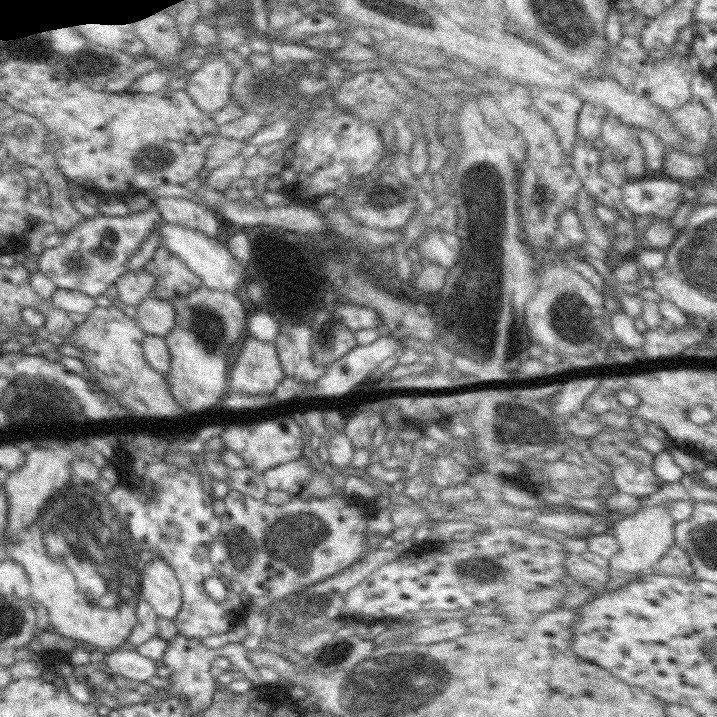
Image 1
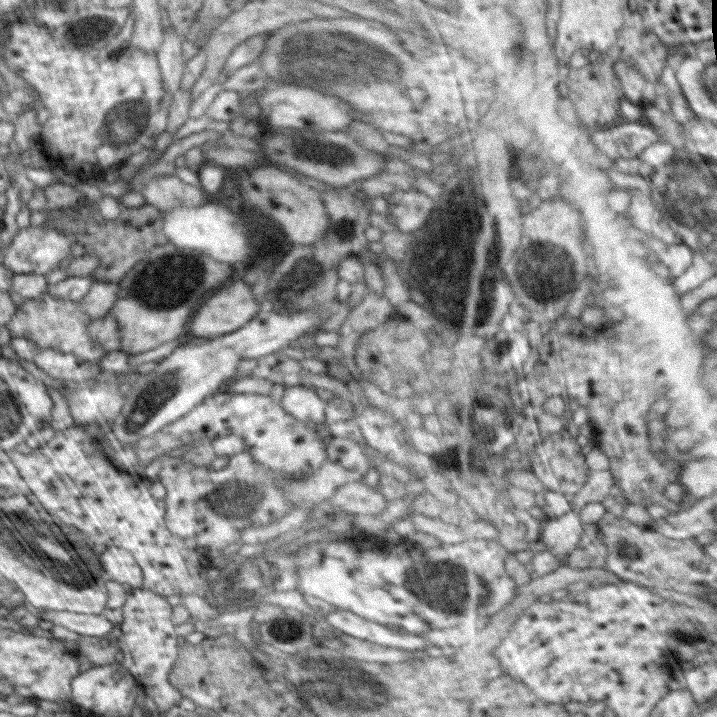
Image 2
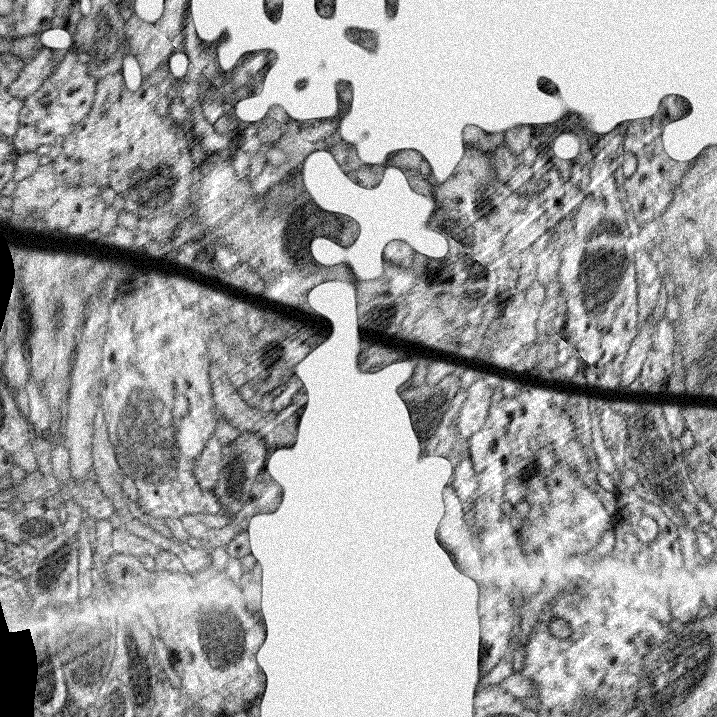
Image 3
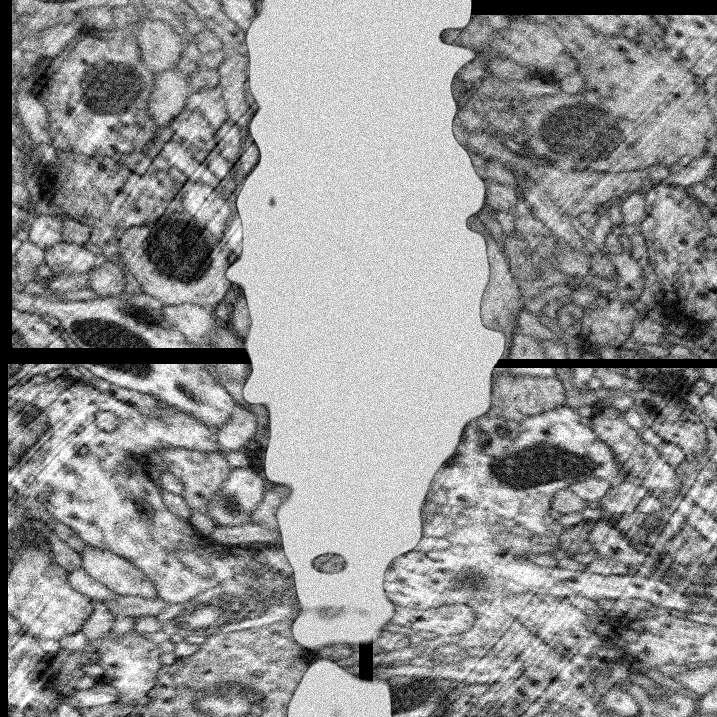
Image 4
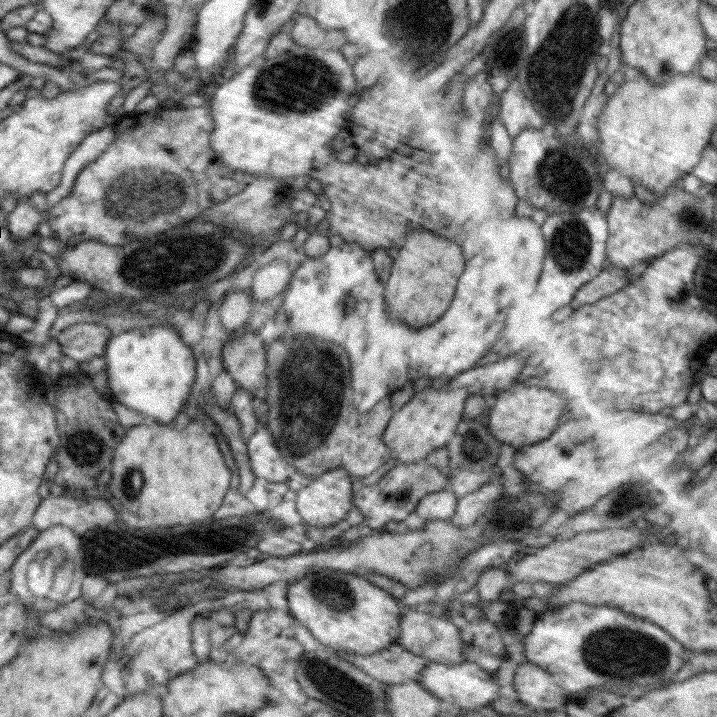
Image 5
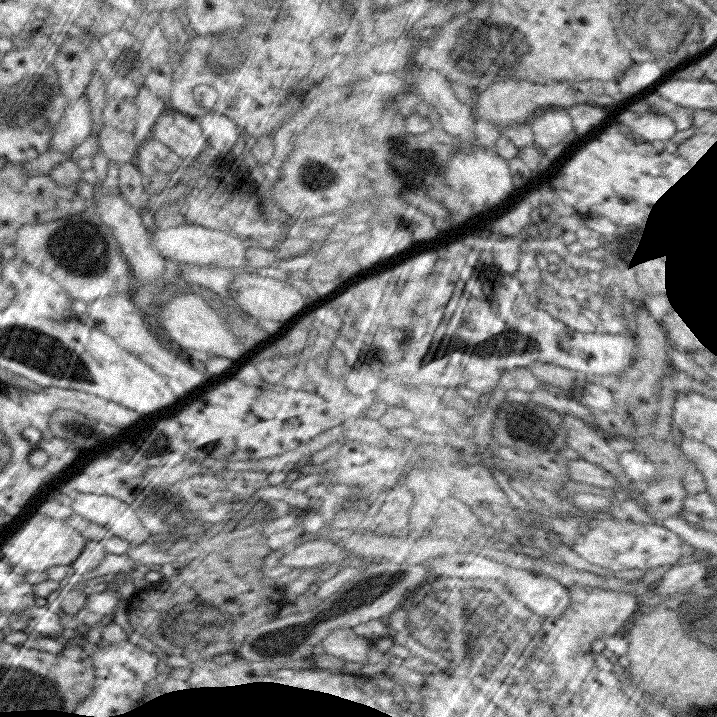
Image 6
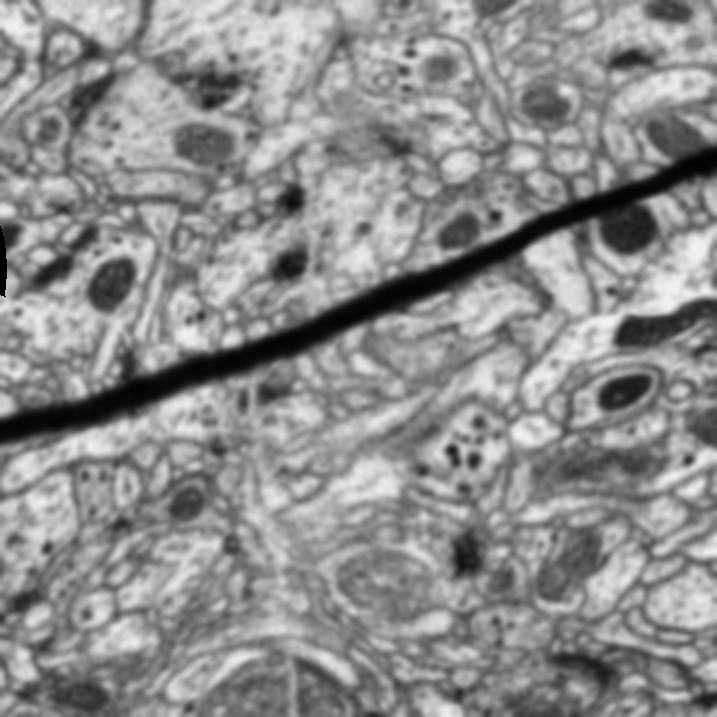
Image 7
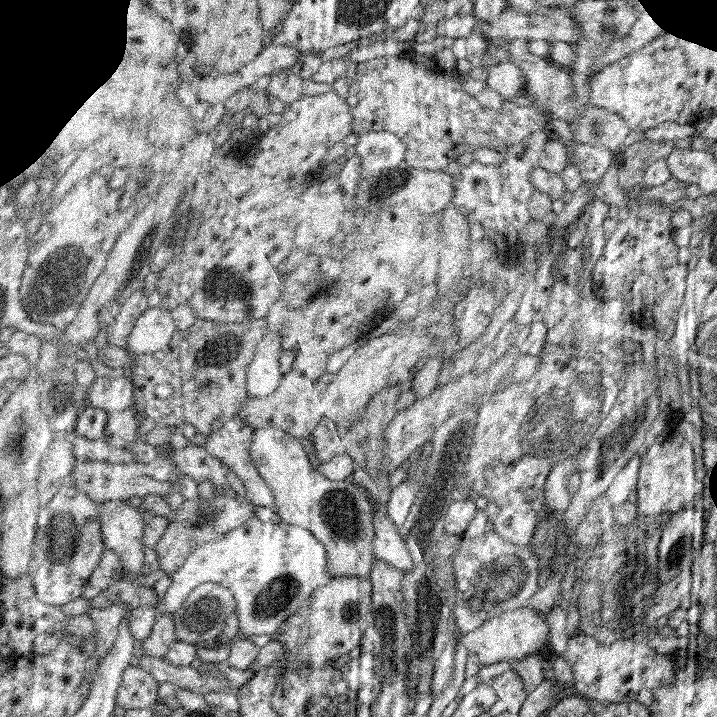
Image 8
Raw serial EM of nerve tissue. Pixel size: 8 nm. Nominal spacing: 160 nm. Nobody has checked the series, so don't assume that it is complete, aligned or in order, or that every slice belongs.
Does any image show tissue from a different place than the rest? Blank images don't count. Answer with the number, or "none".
5

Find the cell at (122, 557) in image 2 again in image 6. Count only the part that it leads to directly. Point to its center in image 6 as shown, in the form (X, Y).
(105, 510)

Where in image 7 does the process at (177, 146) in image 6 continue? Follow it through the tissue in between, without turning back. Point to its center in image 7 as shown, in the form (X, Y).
(522, 157)

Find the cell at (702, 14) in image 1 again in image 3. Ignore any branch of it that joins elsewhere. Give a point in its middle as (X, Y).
(4, 107)

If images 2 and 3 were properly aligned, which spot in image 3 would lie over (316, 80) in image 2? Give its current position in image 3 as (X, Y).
(169, 454)

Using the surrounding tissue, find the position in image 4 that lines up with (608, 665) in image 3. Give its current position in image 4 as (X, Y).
(50, 453)

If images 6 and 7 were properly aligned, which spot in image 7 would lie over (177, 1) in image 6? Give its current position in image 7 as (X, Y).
(480, 49)

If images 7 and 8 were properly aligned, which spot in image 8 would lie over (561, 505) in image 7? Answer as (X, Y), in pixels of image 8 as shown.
(438, 568)

